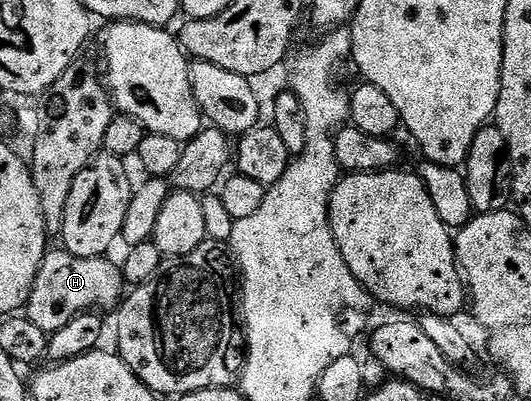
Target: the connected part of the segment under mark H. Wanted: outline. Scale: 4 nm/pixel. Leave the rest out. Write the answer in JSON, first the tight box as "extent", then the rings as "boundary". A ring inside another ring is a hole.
{"extent":[24,249,124,337],"boundary":[[[64,249],[57,250],[47,250],[24,308],[24,317],[48,337],[64,329],[77,315],[93,312],[97,303],[114,309],[124,298],[123,268],[117,262],[114,264],[110,257],[101,255],[76,257]]]}

